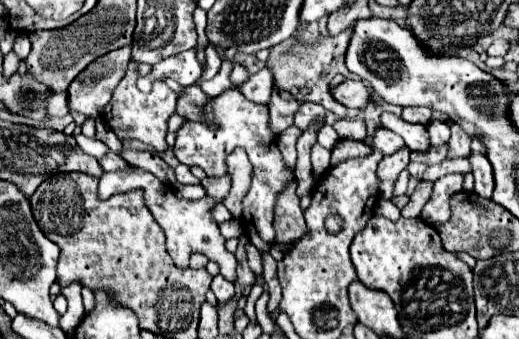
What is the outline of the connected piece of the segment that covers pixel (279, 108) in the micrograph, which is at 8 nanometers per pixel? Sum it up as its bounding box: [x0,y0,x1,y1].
[270,92,298,136]

